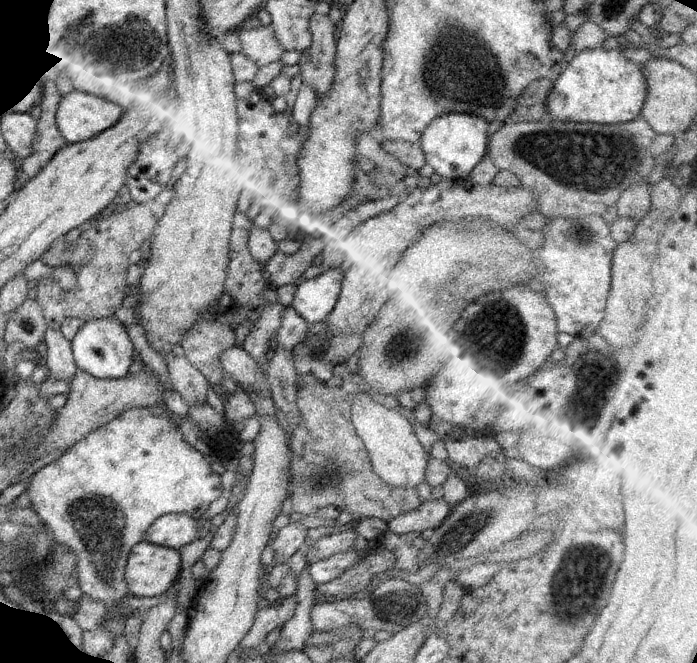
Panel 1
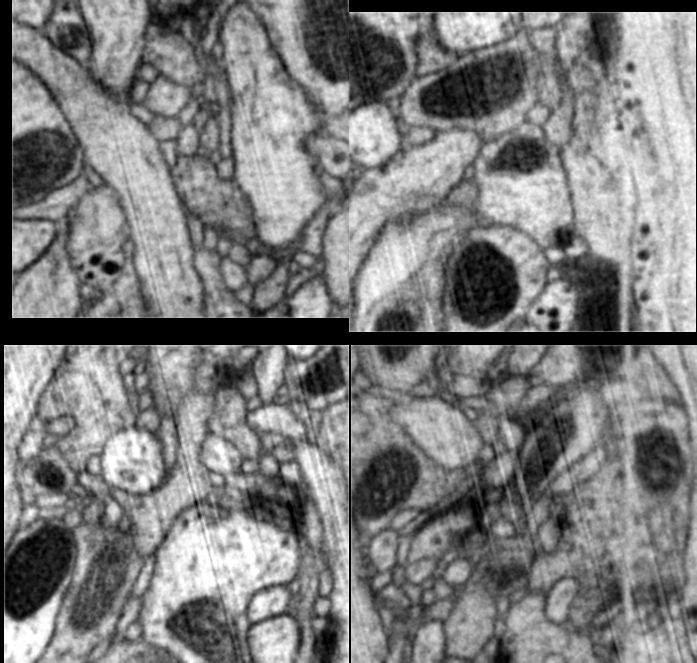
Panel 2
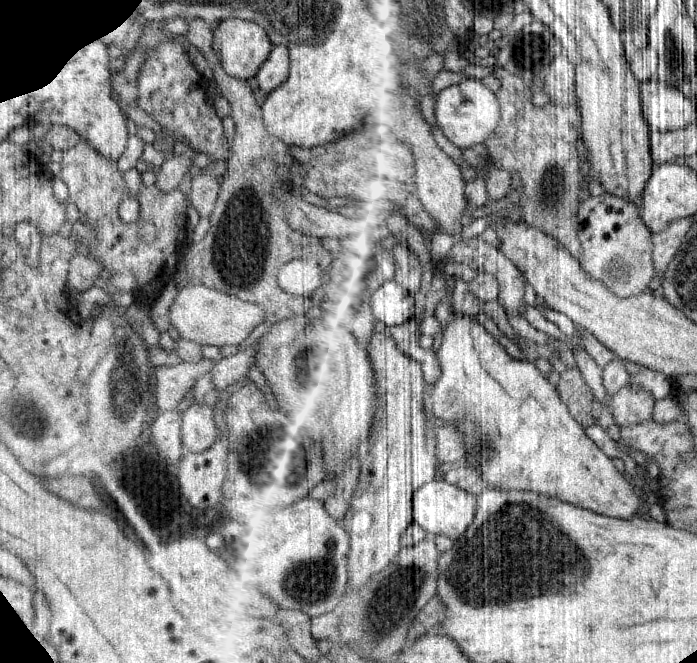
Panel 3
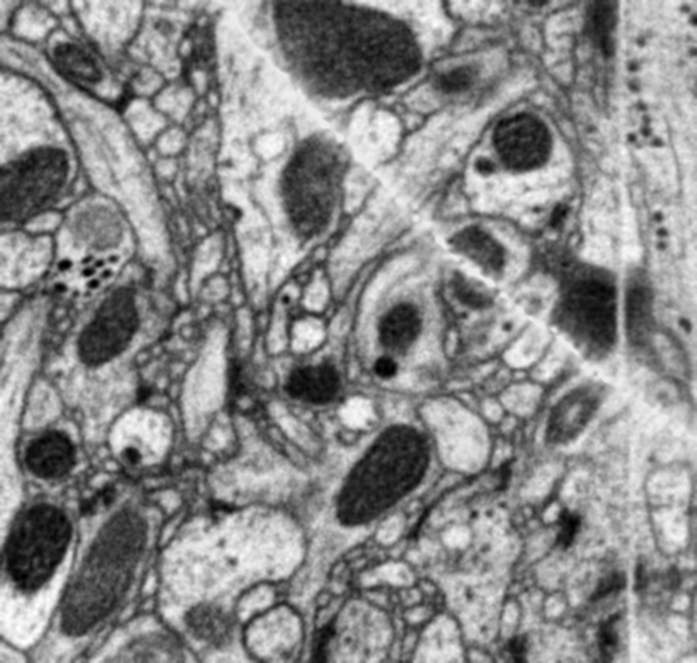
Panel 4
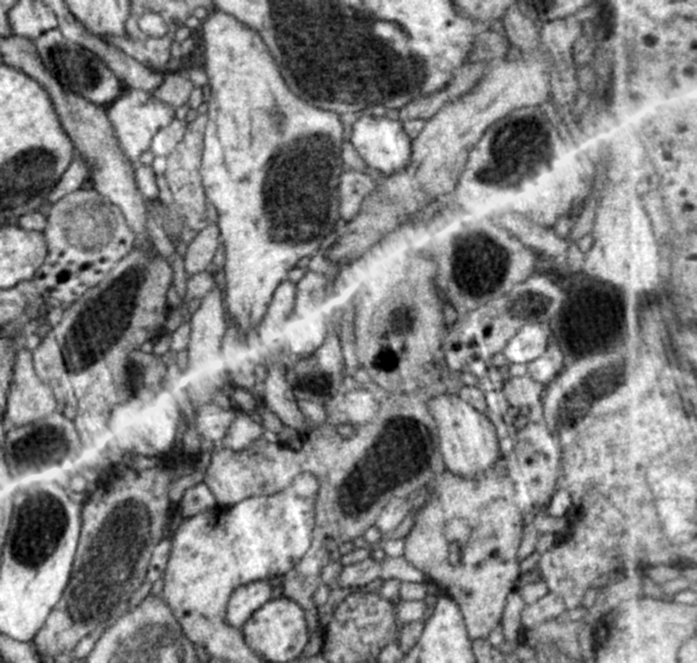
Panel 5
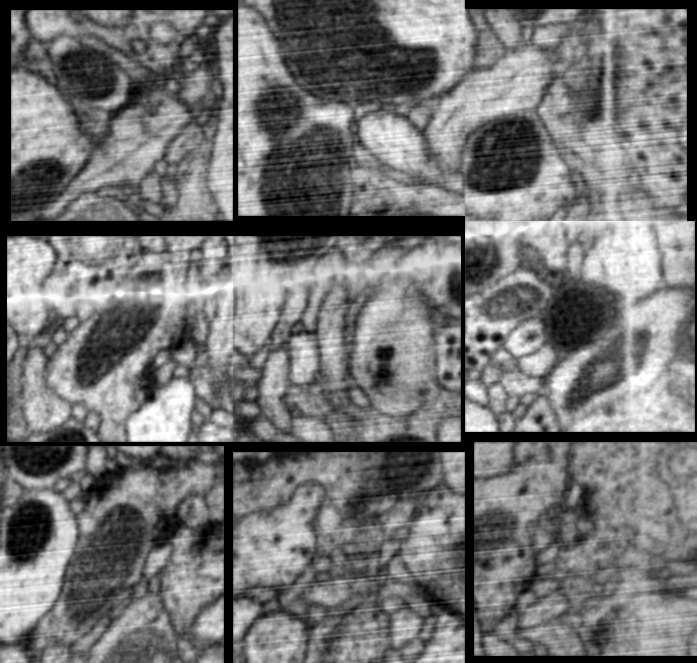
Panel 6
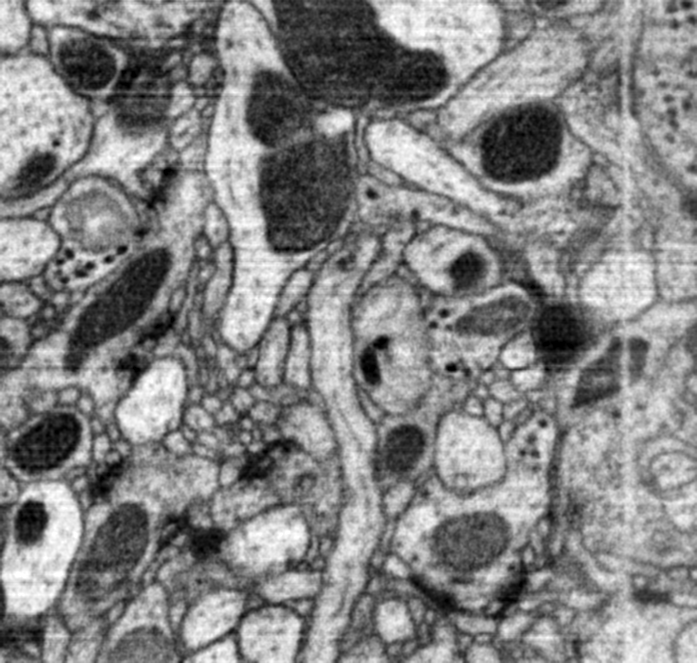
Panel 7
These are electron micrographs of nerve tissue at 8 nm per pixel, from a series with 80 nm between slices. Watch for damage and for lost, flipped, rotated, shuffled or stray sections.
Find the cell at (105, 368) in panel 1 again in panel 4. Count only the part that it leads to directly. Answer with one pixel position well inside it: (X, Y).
(142, 437)

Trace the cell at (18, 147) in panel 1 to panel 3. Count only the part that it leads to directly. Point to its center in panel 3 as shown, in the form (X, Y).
(666, 147)

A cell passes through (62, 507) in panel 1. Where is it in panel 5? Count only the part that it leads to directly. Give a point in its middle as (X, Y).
(262, 538)

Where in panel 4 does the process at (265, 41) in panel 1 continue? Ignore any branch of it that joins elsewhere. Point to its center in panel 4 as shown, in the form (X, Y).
(177, 100)

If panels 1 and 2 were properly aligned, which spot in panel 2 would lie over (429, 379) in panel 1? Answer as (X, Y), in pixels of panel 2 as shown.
(436, 351)

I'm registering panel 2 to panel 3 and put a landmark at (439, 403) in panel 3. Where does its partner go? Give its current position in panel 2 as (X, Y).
(330, 203)

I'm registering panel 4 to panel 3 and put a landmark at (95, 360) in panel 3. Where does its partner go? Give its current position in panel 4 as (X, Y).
(574, 460)

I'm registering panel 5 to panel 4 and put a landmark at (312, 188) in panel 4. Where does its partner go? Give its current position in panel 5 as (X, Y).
(301, 187)

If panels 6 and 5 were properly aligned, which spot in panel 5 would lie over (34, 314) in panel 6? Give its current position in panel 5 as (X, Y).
(16, 305)

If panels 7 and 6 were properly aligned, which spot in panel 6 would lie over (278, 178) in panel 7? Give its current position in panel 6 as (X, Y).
(276, 173)

